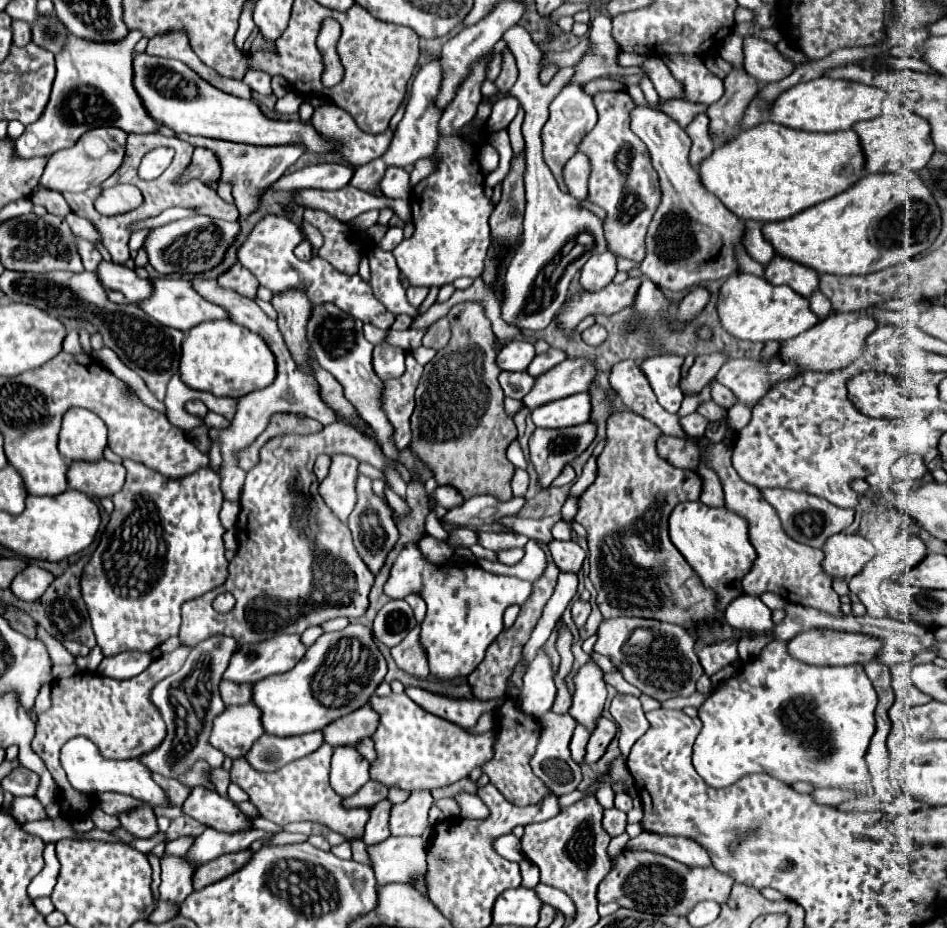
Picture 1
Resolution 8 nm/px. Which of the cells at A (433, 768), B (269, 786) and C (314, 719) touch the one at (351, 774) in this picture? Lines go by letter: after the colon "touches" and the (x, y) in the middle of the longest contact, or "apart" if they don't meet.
A: touches (368, 770)
B: touches (329, 776)
C: apart

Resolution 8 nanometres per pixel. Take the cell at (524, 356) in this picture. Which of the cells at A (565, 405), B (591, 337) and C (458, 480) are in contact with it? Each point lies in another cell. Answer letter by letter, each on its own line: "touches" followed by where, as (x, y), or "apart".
A: apart
B: apart
C: touches (496, 363)

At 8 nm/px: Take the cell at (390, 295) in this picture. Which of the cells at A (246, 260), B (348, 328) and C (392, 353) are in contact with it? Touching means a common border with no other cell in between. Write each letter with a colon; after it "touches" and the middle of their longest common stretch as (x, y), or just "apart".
A: touches (379, 300)
B: apart
C: apart

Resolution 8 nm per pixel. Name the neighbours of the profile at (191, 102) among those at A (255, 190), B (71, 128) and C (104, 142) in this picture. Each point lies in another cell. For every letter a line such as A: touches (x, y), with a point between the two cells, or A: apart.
A: touches (242, 142)
B: touches (137, 94)
C: apart

